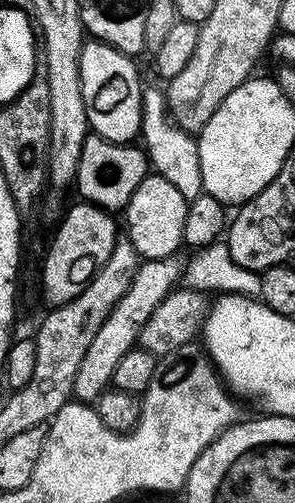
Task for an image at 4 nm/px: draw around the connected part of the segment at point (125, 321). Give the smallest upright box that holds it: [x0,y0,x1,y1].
[72,255,185,403]

